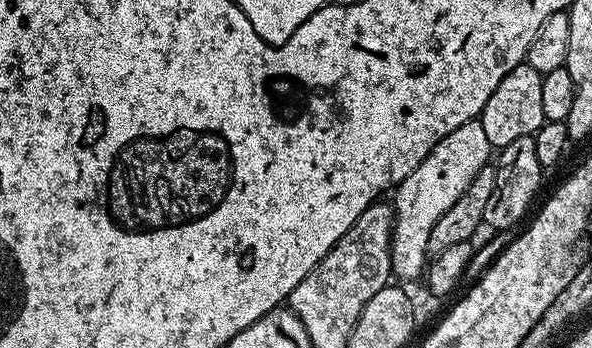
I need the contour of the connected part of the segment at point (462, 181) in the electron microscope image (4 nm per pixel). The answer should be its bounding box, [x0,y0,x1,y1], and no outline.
[390,120,492,279]

